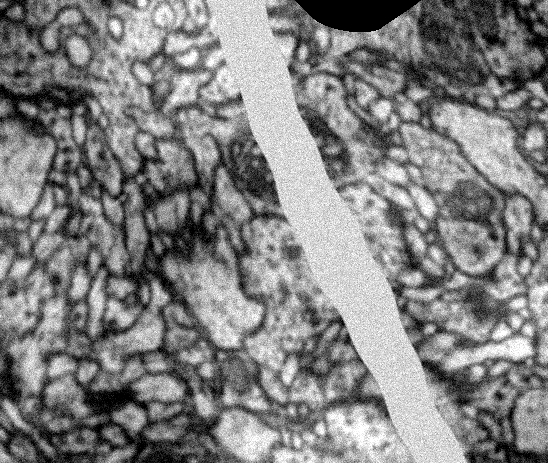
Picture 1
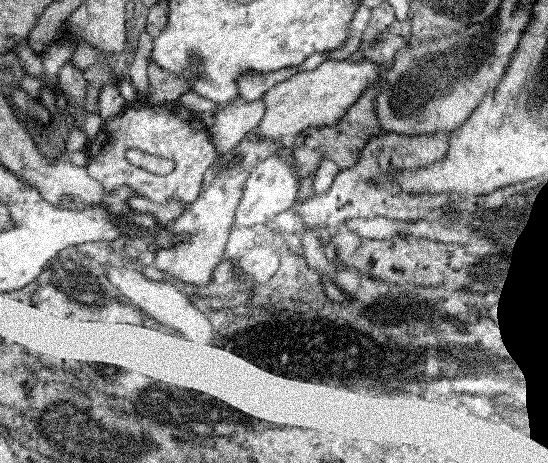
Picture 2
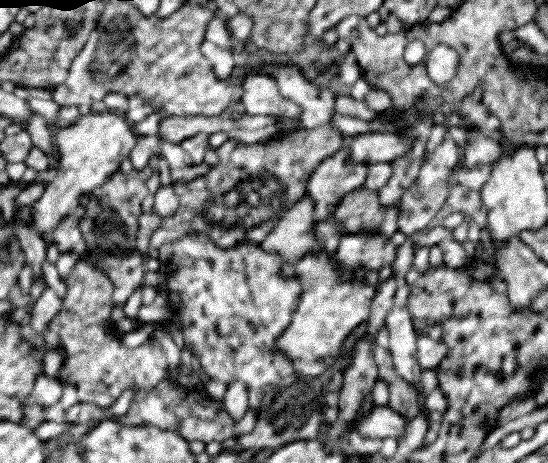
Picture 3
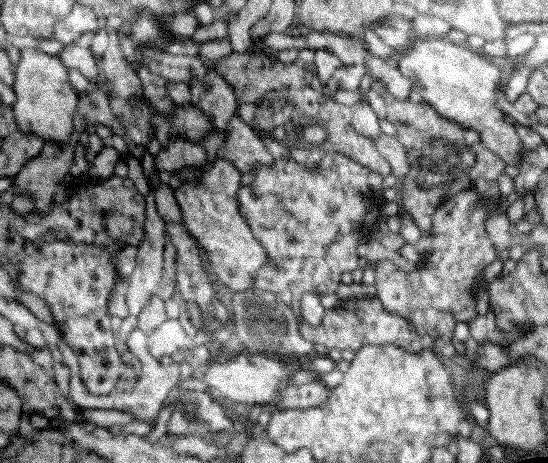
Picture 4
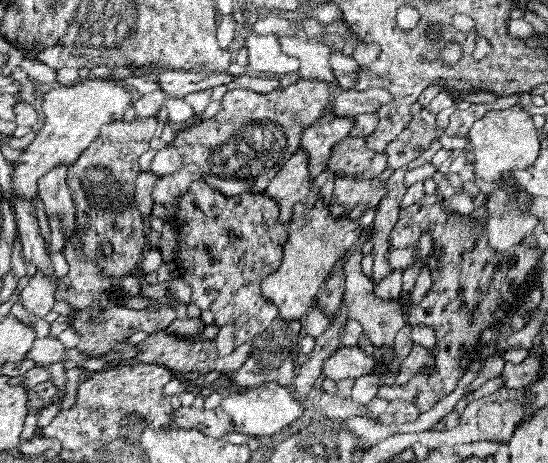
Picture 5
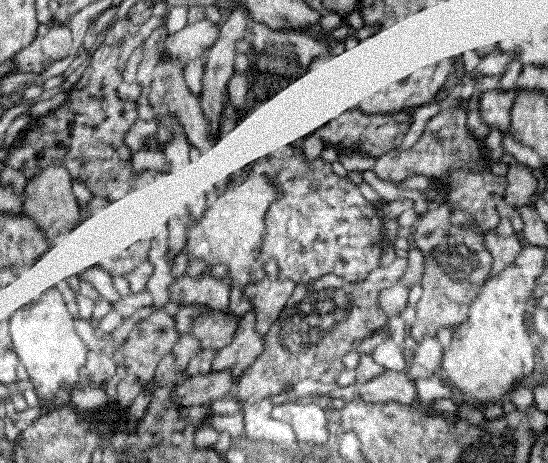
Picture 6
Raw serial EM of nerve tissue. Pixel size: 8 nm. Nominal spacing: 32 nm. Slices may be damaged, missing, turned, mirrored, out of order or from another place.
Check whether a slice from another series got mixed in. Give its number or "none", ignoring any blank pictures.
2

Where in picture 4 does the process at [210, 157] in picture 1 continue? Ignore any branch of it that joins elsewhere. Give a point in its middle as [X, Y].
[219, 102]

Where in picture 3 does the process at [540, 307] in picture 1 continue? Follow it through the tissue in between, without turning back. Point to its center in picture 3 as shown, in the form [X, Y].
[46, 307]

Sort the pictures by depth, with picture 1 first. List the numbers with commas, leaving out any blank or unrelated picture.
1, 5, 6, 3, 4

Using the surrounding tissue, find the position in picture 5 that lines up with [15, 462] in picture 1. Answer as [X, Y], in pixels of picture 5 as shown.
[456, 434]

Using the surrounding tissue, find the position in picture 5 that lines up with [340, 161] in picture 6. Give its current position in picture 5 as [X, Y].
[203, 325]

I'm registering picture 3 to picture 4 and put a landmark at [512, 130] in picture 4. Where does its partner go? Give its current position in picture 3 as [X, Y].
[48, 190]

